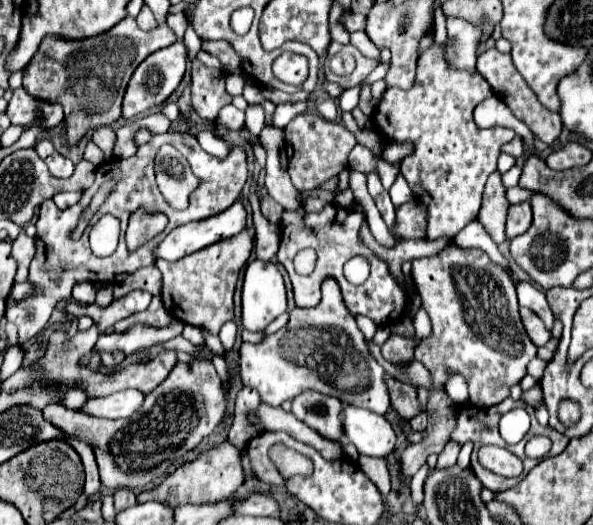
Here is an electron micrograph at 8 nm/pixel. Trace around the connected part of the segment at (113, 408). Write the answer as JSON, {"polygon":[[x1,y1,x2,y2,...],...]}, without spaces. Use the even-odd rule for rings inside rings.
{"polygon":[[125,389,107,397,91,399,87,403,87,415,93,417,105,417,105,419,119,419,119,417,131,417,145,401,145,395,137,389]]}

